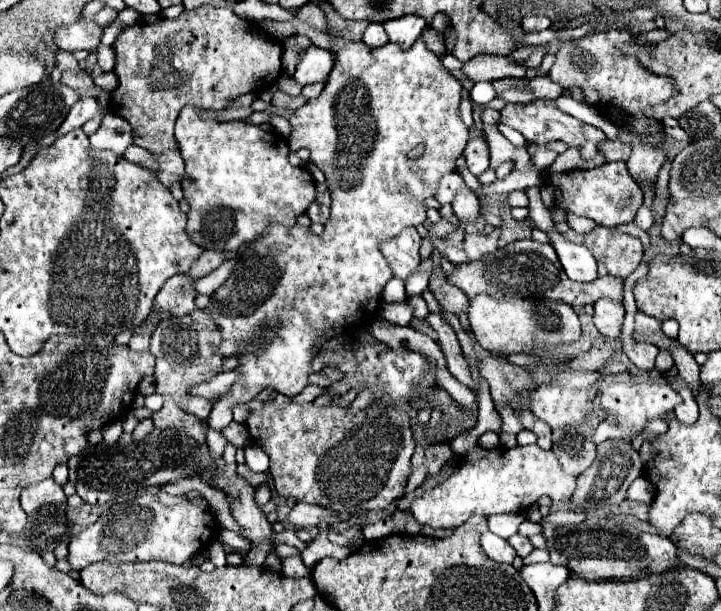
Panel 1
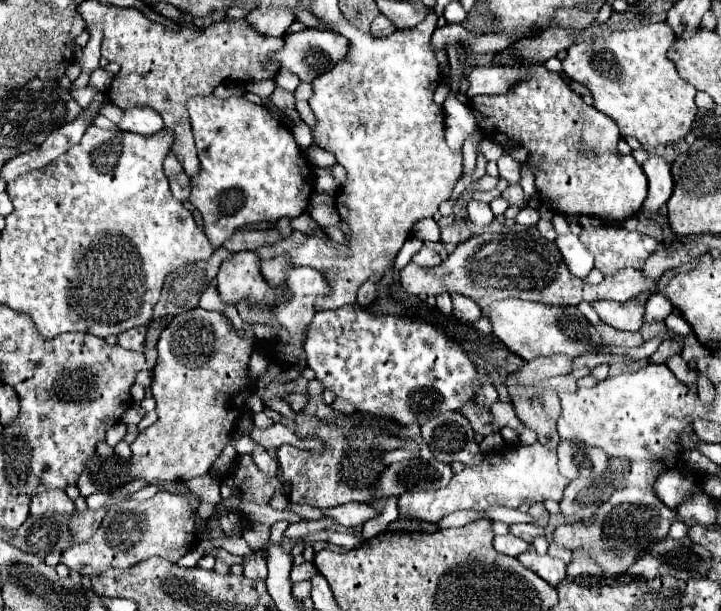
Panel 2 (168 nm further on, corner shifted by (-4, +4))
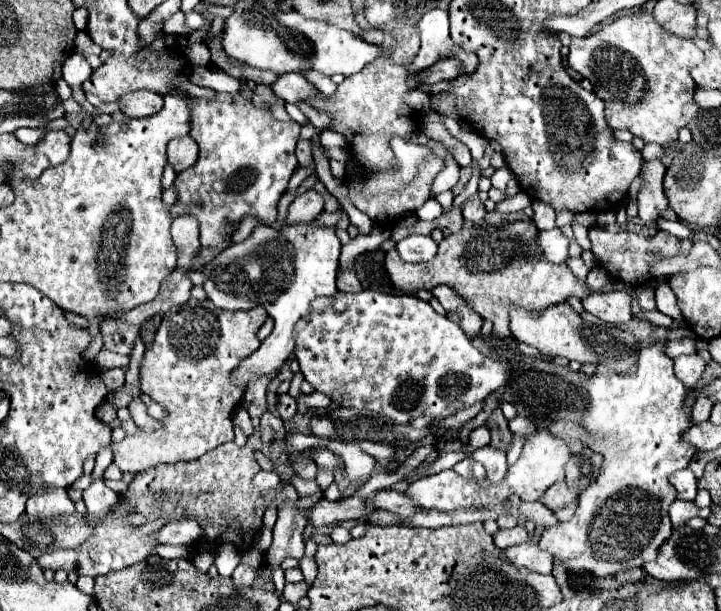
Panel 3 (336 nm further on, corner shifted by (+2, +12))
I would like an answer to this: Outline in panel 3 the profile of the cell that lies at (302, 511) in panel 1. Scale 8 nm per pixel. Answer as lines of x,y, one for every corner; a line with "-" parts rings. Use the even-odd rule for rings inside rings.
380,490
374,496
374,508
394,512
402,518
408,518
416,512
422,512
422,508
416,508
416,504
412,504
412,500
408,500
408,496
404,496
402,492
396,492
396,490

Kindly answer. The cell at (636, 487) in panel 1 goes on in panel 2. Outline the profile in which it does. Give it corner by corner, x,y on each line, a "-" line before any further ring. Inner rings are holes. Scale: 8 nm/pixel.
664,470
654,482
654,494
670,510
676,510
694,492
694,480
690,474
680,474
678,470

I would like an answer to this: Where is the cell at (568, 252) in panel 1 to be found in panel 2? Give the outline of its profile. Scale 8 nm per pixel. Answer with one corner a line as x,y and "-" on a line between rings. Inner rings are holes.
574,234
558,236
556,246
560,248
564,262
574,276
586,278
590,274
590,270
594,268
594,256
590,256
590,250
578,240
578,236

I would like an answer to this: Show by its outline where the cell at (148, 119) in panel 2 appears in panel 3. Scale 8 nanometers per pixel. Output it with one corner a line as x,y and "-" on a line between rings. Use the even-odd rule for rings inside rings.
136,90
122,96
122,112
130,118
142,118
152,116
164,106
164,100
160,94
150,90

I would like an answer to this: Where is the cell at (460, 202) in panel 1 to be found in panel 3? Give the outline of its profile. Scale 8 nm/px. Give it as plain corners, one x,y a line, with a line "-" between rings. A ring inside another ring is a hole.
472,200
472,202
468,202
466,206
464,206
464,210
462,210
462,214
464,214
464,218
466,220
470,220
470,222
480,222
480,220
484,220
484,216
486,216
486,208
484,208
484,204
480,202
480,200

